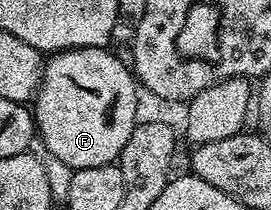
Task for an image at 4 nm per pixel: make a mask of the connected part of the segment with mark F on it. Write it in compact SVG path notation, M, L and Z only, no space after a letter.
M107 46L60 50L58 54L50 55L43 64L43 78L39 81L39 91L33 99L37 136L44 141L45 148L52 156L61 160L61 164L72 172L118 163L121 148L125 148L129 136L133 136L133 128L140 117L141 90L132 67L109 51Z

